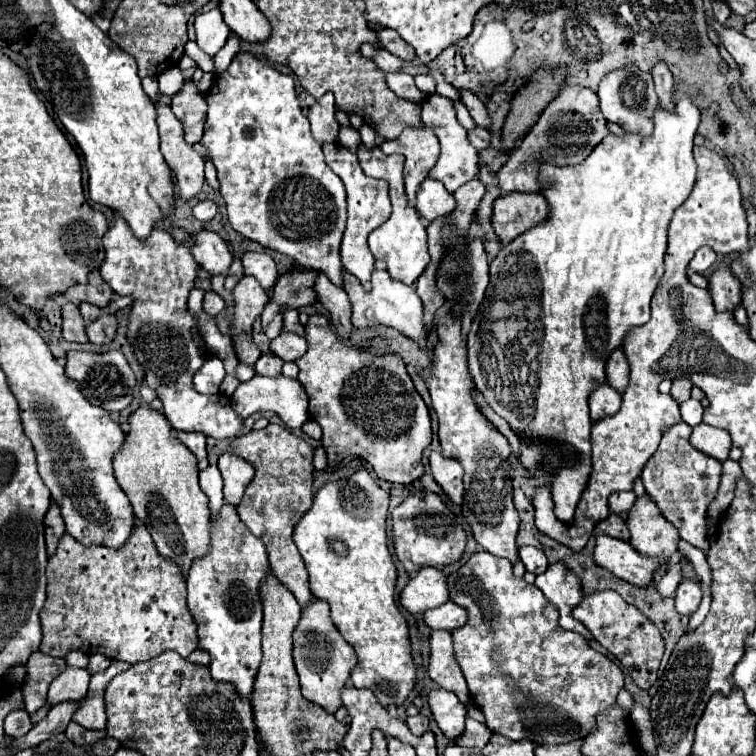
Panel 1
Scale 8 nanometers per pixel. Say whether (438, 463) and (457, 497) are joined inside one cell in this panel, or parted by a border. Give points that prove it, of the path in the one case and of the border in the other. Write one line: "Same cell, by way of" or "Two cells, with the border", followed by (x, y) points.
Same cell, by way of (445, 480)

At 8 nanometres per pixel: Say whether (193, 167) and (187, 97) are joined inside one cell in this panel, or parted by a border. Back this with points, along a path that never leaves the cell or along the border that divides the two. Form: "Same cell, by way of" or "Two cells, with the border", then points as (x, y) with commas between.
Two cells, with the border (171, 106), (175, 117), (182, 123), (185, 141), (193, 146)

